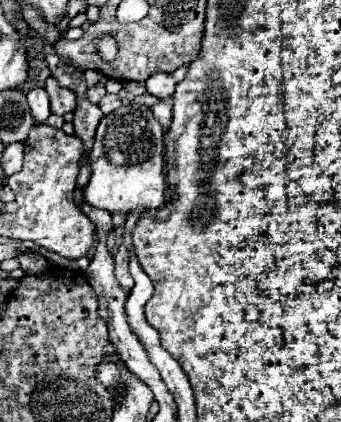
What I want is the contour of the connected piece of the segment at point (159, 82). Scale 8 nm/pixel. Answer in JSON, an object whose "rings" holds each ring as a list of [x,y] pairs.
{"rings":[[[156,72],[154,76],[150,76],[146,80],[146,88],[150,94],[154,94],[156,98],[170,98],[174,94],[176,88],[176,80],[172,78],[172,74],[166,72]]]}

